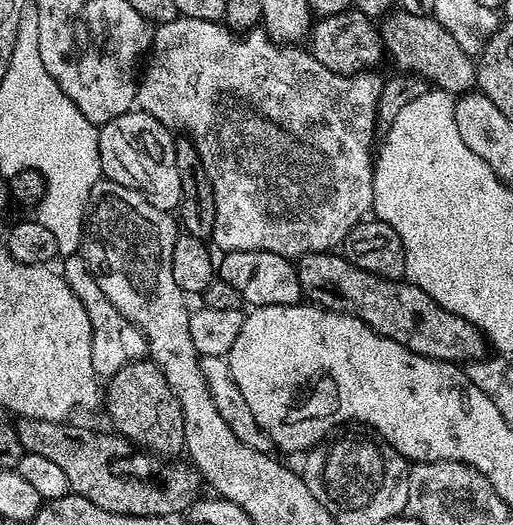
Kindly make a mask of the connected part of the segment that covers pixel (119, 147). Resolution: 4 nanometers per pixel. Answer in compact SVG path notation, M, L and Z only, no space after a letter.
M132 109L112 121L101 124L98 133L98 153L101 174L105 178L116 181L117 183L123 182L124 176L130 175L126 176L129 182L136 185L138 190L145 195L146 199L152 201L152 205L156 205L156 209L164 209L165 211L174 213L179 210L181 205L180 176L176 169L176 139L175 136L170 136L169 129L156 116L149 115L146 111L149 110Z

